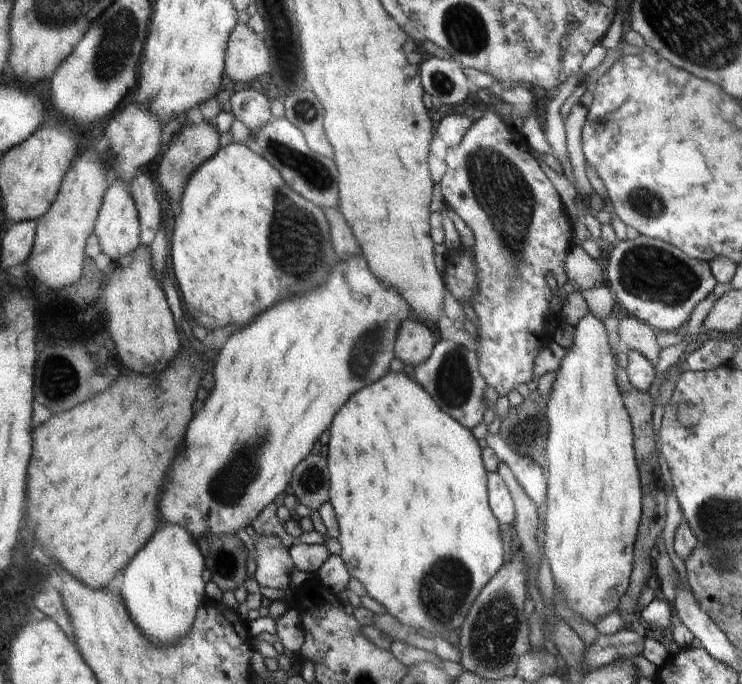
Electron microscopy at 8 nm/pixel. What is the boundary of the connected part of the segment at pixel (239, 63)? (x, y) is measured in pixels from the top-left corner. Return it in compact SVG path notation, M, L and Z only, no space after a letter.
M239 24L229 43L227 75L236 82L250 82L270 72L270 60L264 40L248 28Z

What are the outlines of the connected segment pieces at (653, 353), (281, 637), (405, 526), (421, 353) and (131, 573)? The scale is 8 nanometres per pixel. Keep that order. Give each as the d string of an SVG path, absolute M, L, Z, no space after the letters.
M622 314L619 321L619 338L621 348L639 352L656 365L661 348L656 343L657 332L645 322L631 315Z
M288 608L284 614L275 619L277 645L290 653L298 652L304 642L304 624L301 612Z
M388 372L378 382L362 388L344 404L344 412L336 416L336 424L330 428L330 444L328 444L328 472L330 472L330 504L334 507L336 520L340 529L338 542L341 545L341 557L347 564L348 572L365 588L370 598L382 604L386 612L394 616L404 626L414 626L416 630L430 632L430 634L448 634L458 629L462 620L466 618L468 610L474 605L480 591L491 582L500 566L504 564L504 550L502 538L498 530L495 513L488 508L487 469L480 458L480 446L472 432L465 426L460 426L449 414L444 414L430 394L414 382L410 376L402 372Z
M416 318L404 320L396 340L396 358L413 367L424 364L437 340L438 335L427 324Z
M170 524L159 530L147 547L124 570L121 595L134 622L140 624L140 628L144 628L144 632L148 632L148 636L152 636L152 640L156 640L158 644L176 644L178 640L182 642L195 629L200 607L207 600L204 580L206 568L206 557L199 541L184 526Z

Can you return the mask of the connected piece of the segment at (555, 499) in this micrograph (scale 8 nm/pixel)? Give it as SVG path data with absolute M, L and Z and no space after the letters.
M588 313L575 326L576 332L572 346L564 351L564 358L560 362L560 368L556 371L556 380L548 394L546 404L546 416L548 419L548 436L546 438L545 460L548 465L546 477L548 486L548 504L544 512L544 556L548 558L550 572L557 590L556 596L562 596L566 604L580 616L590 622L596 622L598 618L606 616L610 610L616 610L620 598L624 597L624 590L628 588L630 572L632 572L632 554L634 554L634 542L636 542L636 530L639 530L643 520L643 486L639 478L639 465L635 454L634 429L631 426L630 416L622 400L622 394L616 384L614 376L614 358L610 350L610 342L606 338L604 324L592 314Z

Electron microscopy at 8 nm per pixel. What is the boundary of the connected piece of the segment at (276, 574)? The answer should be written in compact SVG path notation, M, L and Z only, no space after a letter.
M257 536L253 546L255 552L252 554L251 564L256 567L254 578L259 586L274 588L274 590L290 588L291 575L297 569L292 562L292 558L290 558L288 548L284 548L276 536Z

